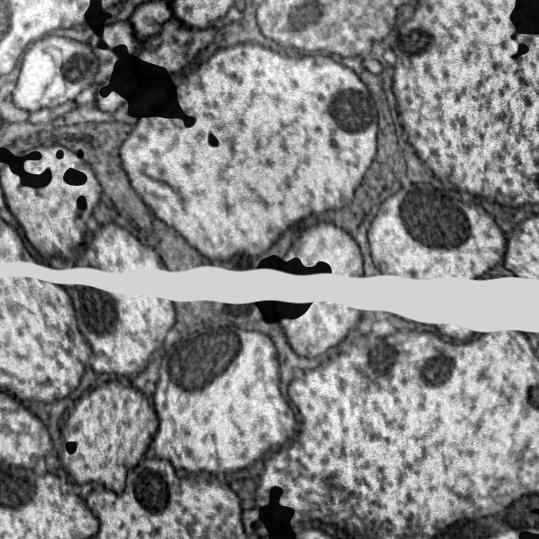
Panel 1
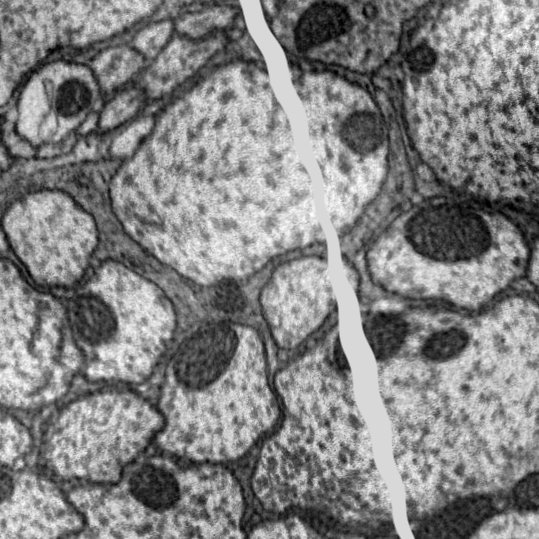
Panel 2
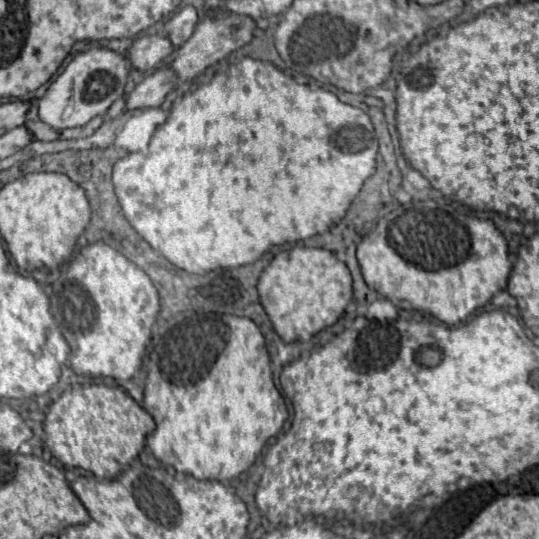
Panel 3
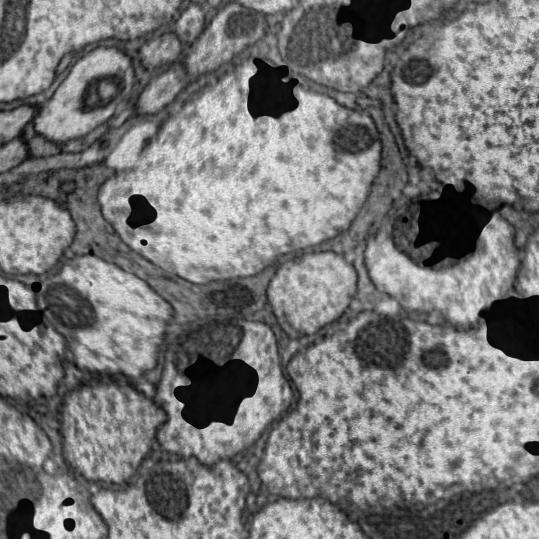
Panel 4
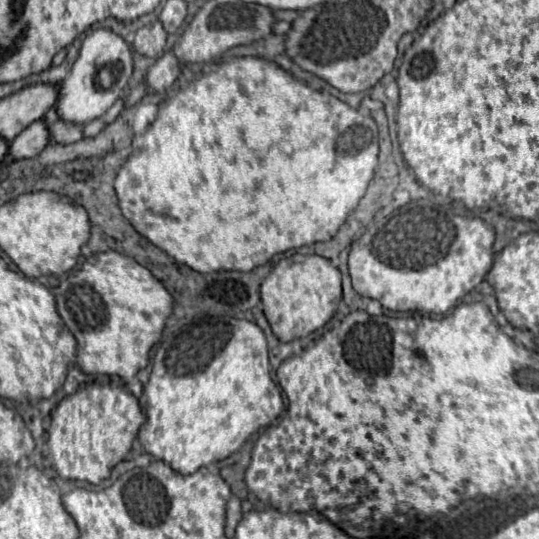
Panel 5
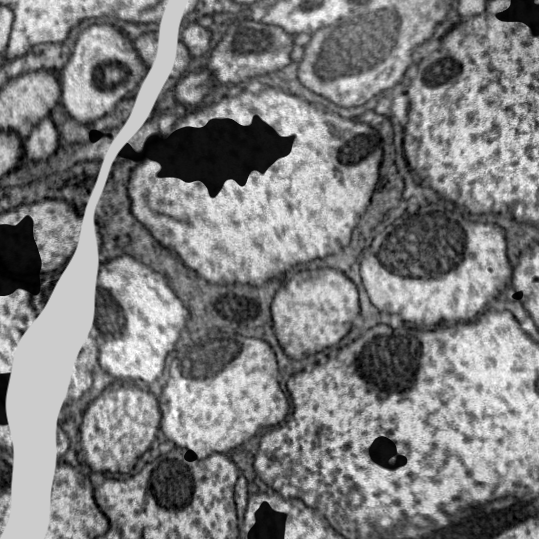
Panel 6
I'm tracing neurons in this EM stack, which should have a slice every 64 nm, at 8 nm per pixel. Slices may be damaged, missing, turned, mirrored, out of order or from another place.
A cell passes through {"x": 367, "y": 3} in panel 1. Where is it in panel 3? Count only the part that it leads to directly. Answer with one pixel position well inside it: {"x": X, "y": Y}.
{"x": 343, "y": 40}

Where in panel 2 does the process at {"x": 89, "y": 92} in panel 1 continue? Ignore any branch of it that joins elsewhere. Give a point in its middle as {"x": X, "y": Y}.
{"x": 90, "y": 125}

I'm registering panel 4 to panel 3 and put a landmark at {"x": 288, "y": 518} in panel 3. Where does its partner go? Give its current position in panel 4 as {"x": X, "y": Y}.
{"x": 292, "y": 492}

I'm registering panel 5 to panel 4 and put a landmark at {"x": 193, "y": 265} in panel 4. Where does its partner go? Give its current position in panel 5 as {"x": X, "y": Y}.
{"x": 202, "y": 253}

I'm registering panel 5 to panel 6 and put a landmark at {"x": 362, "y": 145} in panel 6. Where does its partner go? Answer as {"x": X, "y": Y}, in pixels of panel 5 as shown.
{"x": 357, "y": 134}

